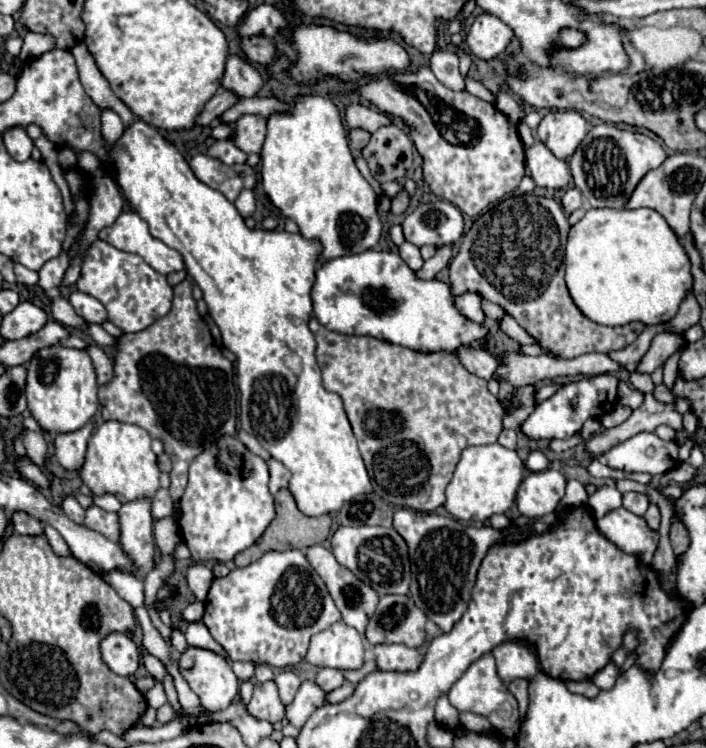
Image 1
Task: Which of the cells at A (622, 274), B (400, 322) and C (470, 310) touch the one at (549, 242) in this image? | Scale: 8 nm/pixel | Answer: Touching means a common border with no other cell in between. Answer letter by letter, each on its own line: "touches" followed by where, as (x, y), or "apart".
A: touches (575, 303)
B: touches (451, 288)
C: touches (472, 291)

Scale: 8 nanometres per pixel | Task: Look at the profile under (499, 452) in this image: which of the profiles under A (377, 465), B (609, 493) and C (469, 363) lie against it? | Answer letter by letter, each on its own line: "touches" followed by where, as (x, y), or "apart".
A: touches (457, 464)
B: apart
C: apart

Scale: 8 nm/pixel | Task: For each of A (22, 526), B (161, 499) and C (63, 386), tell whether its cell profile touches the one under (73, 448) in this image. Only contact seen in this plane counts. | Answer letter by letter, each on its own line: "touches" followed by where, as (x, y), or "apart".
A: apart
B: apart
C: touches (75, 429)

